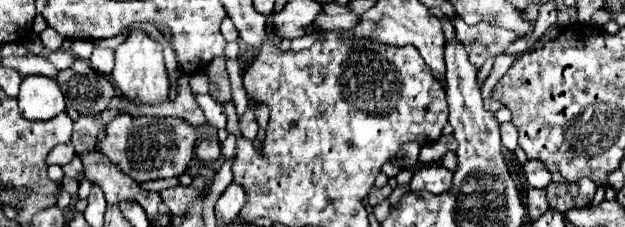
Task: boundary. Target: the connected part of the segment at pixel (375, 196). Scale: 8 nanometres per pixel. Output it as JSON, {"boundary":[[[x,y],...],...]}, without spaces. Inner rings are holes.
{"boundary":[[[387,184],[387,186],[383,186],[383,188],[371,188],[371,192],[367,194],[367,200],[369,200],[369,204],[371,206],[377,206],[381,200],[385,200],[385,198],[389,198],[389,194],[391,194],[391,186]]]}

